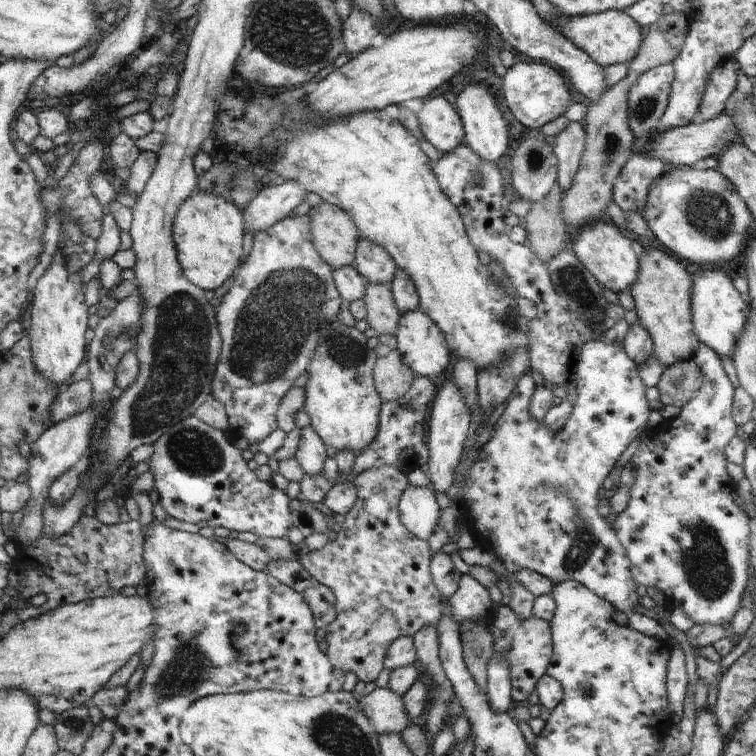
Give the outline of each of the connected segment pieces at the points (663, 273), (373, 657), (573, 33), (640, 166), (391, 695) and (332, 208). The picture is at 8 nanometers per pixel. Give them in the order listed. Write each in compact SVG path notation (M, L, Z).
M643 241L636 246L637 278L628 293L633 298L638 324L641 324L651 337L653 355L665 367L679 360L692 358L700 342L692 331L689 310L690 275L673 255L666 254L649 242Z
M385 465L381 468L374 468L361 473L354 480L357 489L357 502L351 510L346 514L344 522L341 524L341 530L336 533L336 538L334 540L328 541L321 550L308 550L305 548L299 551L298 559L304 567L312 573L312 575L319 581L321 581L325 586L328 586L334 593L336 593L337 600L337 618L335 622L332 622L325 630L326 636L324 640L327 643L326 653L329 660L332 660L334 668L339 668L345 672L355 672L359 676L360 680L364 683L374 683L379 674L383 672L385 656L388 655L388 648L393 644L394 640L401 638L401 636L411 636L414 637L421 628L425 626L439 626L441 619L444 618L444 597L442 596L440 589L437 588L435 582L433 582L432 576L432 556L433 552L429 543L421 538L417 538L407 526L405 526L404 521L401 518L400 510L400 500L401 496L404 495L405 490L409 488L409 476L399 467L393 465Z
M608 10L605 12L599 12L595 14L589 14L585 16L563 16L557 11L556 22L553 28L563 36L567 38L577 50L584 52L597 66L612 67L615 64L628 63L635 58L637 49L641 44L641 36L639 35L639 25L631 20L630 16L627 16L622 10Z
M632 154L632 157L619 170L617 178L613 180L611 188L613 202L623 212L641 214L649 184L657 176L669 172L671 168L669 164L647 158L643 154Z
M388 686L378 688L373 694L361 694L359 700L364 706L369 720L376 725L376 730L380 734L402 733L406 728L414 725L407 714L403 696L393 692Z
M327 201L309 211L313 244L317 252L332 267L341 268L356 262L357 246L360 246L360 229L348 212Z

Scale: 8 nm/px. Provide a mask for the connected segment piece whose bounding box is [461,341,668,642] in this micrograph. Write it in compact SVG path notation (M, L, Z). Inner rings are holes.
M593 341L584 342L579 350L578 360L575 364L575 378L576 378L576 393L577 396L574 400L571 414L567 418L567 422L563 424L561 430L557 432L549 432L549 425L545 422L537 420L537 416L533 416L530 411L529 399L535 392L537 383L533 380L533 374L525 374L523 378L520 378L521 382L517 385L514 390L513 398L508 402L506 409L502 412L502 415L498 418L498 421L494 424L492 430L492 437L490 440L483 445L476 455L476 459L473 463L468 463L466 470L464 471L464 478L462 481L461 490L463 491L463 501L467 506L467 512L463 521L468 522L469 528L472 531L477 544L481 548L486 548L492 551L492 553L498 558L498 560L505 564L506 570L511 573L515 573L523 568L534 570L535 572L541 573L544 577L549 577L552 584L555 586L565 581L577 581L584 584L585 588L592 590L597 596L603 597L609 602L616 610L619 610L626 614L627 622L629 627L649 638L656 638L660 641L666 641L668 635L665 633L661 625L652 618L645 617L635 611L637 602L637 594L635 594L635 582L631 580L631 564L625 556L625 550L621 548L621 544L617 542L617 536L611 528L607 528L605 524L605 518L597 514L597 490L599 490L599 484L601 480L605 478L607 472L615 470L616 461L618 456L629 446L631 440L635 440L639 437L644 430L646 430L645 422L647 422L647 416L650 412L647 401L645 400L645 389L646 386L641 384L639 375L637 372L636 364L629 360L628 356L625 356L622 345L620 342L613 341L611 343Z

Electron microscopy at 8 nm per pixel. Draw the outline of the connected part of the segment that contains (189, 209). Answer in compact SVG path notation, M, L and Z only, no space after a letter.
M198 189L196 194L189 196L177 212L176 224L173 224L177 258L184 268L185 276L205 290L217 290L229 282L242 265L245 228L244 213L239 212L236 204L220 193Z

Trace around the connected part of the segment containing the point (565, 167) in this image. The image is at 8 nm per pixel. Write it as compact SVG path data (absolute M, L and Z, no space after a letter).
M569 122L559 134L550 138L551 150L556 158L556 180L557 186L564 193L569 186L577 168L584 149L585 133L581 124Z

